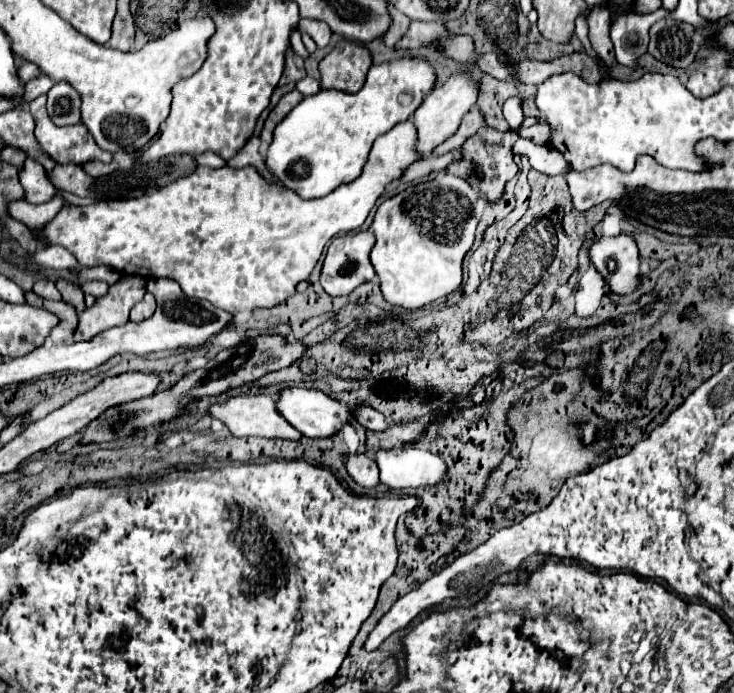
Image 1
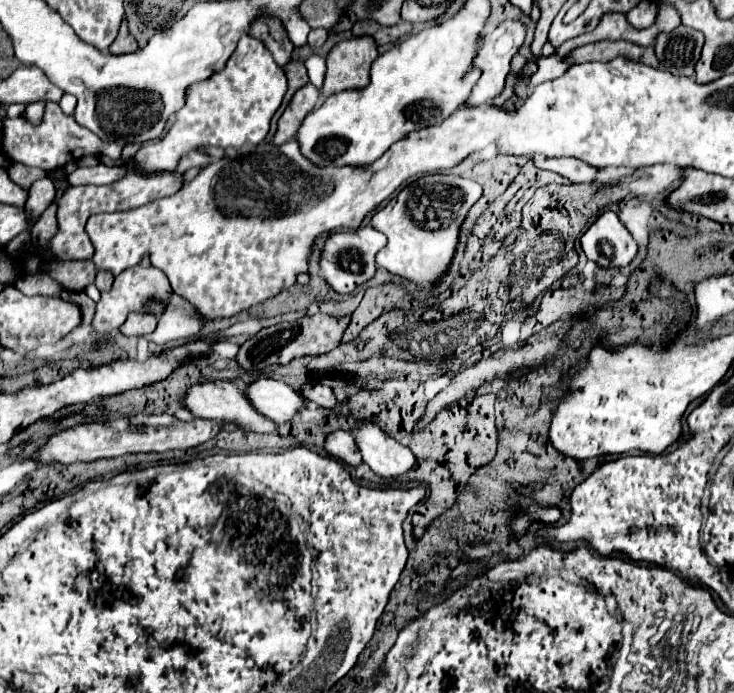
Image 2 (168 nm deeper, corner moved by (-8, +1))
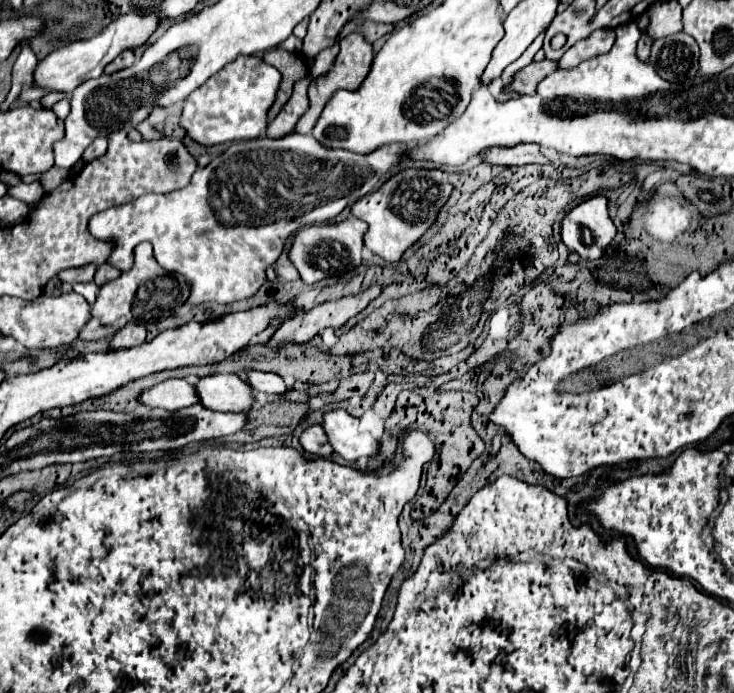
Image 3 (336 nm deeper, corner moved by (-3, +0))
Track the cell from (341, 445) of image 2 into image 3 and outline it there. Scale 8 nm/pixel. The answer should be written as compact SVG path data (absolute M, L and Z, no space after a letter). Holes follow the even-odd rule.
M311 425L299 435L299 443L307 453L319 455L319 457L329 457L331 449L327 447L327 439L323 439L323 427L321 425Z

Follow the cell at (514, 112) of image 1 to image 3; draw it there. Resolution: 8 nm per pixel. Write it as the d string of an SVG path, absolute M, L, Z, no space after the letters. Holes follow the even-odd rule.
M599 29L593 31L591 37L575 43L575 47L571 47L561 59L559 59L559 67L561 69L571 69L575 65L579 65L581 61L607 53L615 43L615 31L613 29Z

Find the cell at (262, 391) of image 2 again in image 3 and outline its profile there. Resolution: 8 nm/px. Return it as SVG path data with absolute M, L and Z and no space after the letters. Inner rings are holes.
M205 375L195 383L199 403L213 411L251 411L251 387L241 375Z

